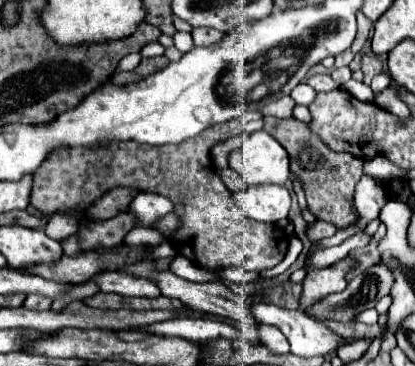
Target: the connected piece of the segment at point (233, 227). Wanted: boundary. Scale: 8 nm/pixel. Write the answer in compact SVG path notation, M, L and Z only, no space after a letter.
M231 119L223 125L215 125L211 129L205 129L199 137L191 141L183 141L183 145L161 145L161 147L151 147L151 145L103 145L103 149L61 149L59 153L51 153L47 161L35 171L33 175L33 191L31 191L31 205L39 209L43 215L53 215L61 211L87 211L99 197L103 197L109 189L115 187L129 187L135 191L149 191L149 193L159 193L165 195L167 199L173 201L175 205L175 215L179 217L179 227L175 233L167 239L173 243L173 249L179 249L177 253L187 257L191 263L197 267L207 267L209 271L219 271L227 269L231 265L243 267L247 271L265 271L275 267L277 263L283 261L287 247L289 247L289 237L277 227L277 225L265 225L249 219L233 201L231 191L223 185L217 167L211 161L211 149L215 143L225 141L233 135L241 135L243 127L237 119Z

